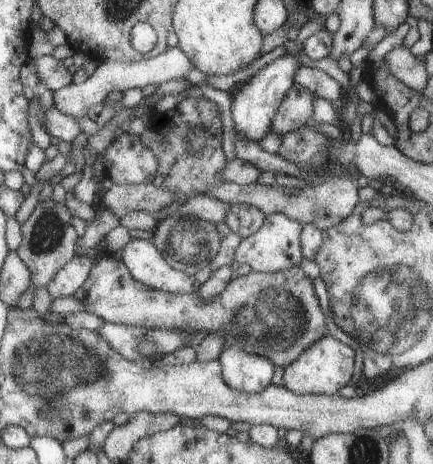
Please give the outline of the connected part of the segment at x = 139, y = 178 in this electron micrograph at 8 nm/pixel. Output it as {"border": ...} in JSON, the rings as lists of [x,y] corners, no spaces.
{"border":[[[125,128],[119,138],[115,138],[104,156],[106,175],[114,179],[114,184],[151,184],[158,174],[158,158],[148,146],[143,146],[139,135],[131,134]]]}

